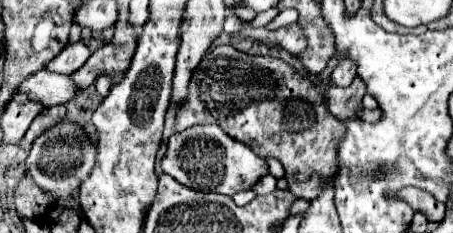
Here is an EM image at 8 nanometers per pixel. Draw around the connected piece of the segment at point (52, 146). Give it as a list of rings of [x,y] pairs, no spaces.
[[[64,120],[36,138],[32,152],[28,156],[26,168],[28,168],[30,178],[40,188],[46,188],[46,192],[50,192],[54,196],[56,204],[60,204],[62,200],[66,200],[78,192],[80,184],[90,176],[94,160],[96,160],[96,144],[88,140],[88,136],[82,132],[80,126]]]

